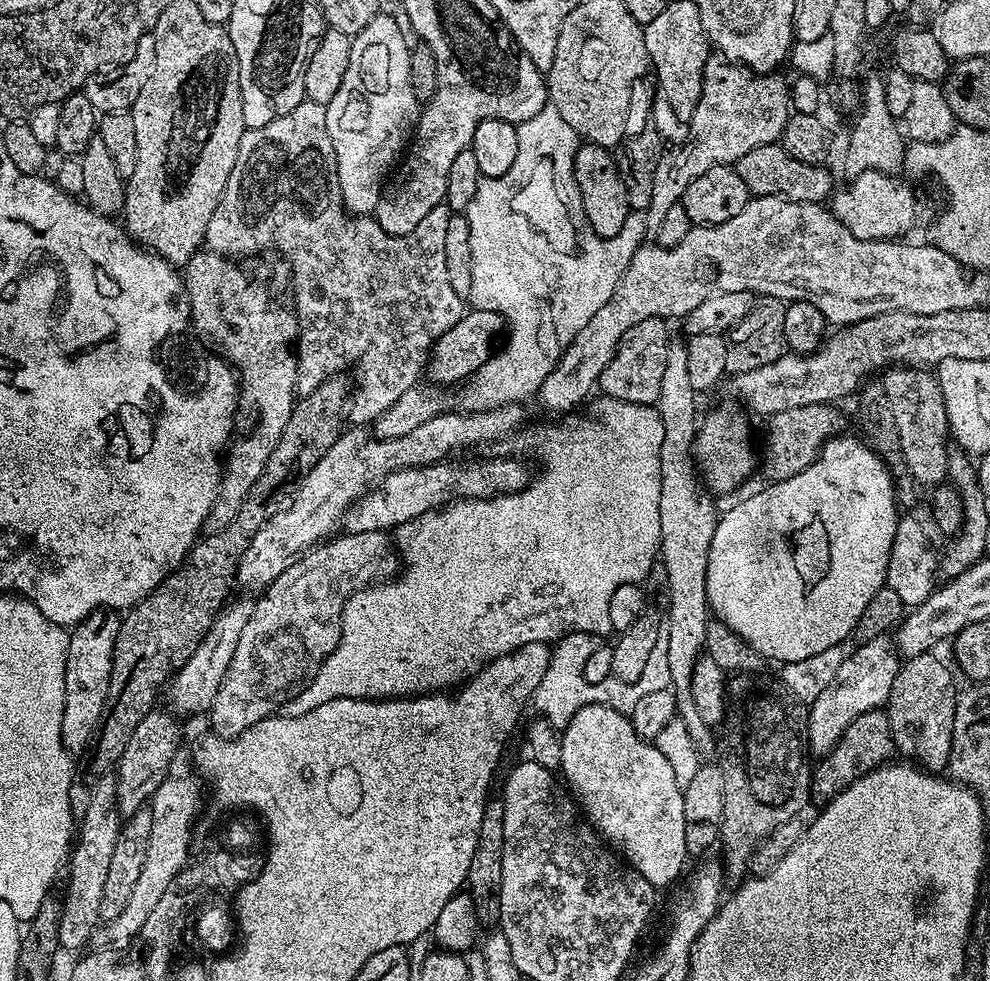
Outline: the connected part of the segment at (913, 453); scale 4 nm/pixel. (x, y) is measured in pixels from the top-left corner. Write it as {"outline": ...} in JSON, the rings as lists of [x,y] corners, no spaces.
{"outline":[[[893,366],[882,377],[886,398],[890,398],[890,407],[894,410],[894,426],[898,426],[908,473],[921,489],[931,490],[945,483],[948,480],[950,429],[942,386],[935,375],[923,367]]]}

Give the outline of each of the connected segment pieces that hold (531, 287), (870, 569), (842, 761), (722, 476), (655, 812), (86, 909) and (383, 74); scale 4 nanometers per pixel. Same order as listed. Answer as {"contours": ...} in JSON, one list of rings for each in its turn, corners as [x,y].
{"contours":[[[[551,106],[538,110],[538,114],[534,114],[534,118],[526,118],[526,122],[516,125],[516,129],[518,130],[518,158],[514,158],[514,166],[510,166],[510,170],[506,170],[506,174],[502,174],[498,178],[490,178],[489,176],[483,177],[477,188],[477,193],[474,194],[473,201],[470,202],[469,208],[466,211],[468,225],[470,226],[470,258],[472,259],[470,294],[466,297],[467,303],[471,305],[472,308],[477,308],[478,310],[494,310],[499,316],[503,316],[506,321],[506,339],[503,341],[503,344],[505,343],[504,349],[502,349],[502,344],[499,350],[493,351],[492,357],[490,357],[490,359],[467,381],[466,387],[468,387],[468,389],[464,392],[463,407],[468,410],[496,408],[499,404],[527,401],[527,396],[535,397],[537,393],[539,393],[542,382],[552,373],[552,369],[555,368],[557,362],[560,361],[560,355],[570,346],[570,342],[576,337],[578,330],[582,330],[582,326],[586,326],[586,322],[590,322],[590,318],[594,318],[594,314],[598,310],[602,310],[602,306],[606,306],[606,302],[610,302],[610,298],[616,289],[616,283],[622,278],[622,274],[626,274],[626,266],[630,266],[630,258],[634,258],[634,254],[641,245],[646,242],[646,237],[649,235],[646,230],[646,222],[644,221],[643,215],[639,212],[629,211],[626,222],[622,222],[622,230],[618,230],[618,234],[614,234],[614,238],[602,238],[588,225],[586,210],[582,206],[582,198],[579,194],[573,195],[572,200],[570,200],[570,219],[572,221],[572,227],[578,233],[578,248],[584,252],[584,264],[580,264],[580,276],[560,276],[560,280],[552,280],[552,276],[536,276],[536,272],[532,272],[532,264],[536,264],[536,260],[524,260],[524,256],[528,256],[528,252],[524,252],[524,244],[528,244],[528,223],[524,219],[521,219],[515,212],[514,206],[512,205],[514,196],[518,194],[518,190],[523,183],[530,178],[530,173],[534,171],[534,166],[538,165],[538,162],[542,162],[543,160],[552,162],[555,168],[555,178],[557,181],[563,182],[564,179],[567,181],[572,174],[572,163],[576,157],[578,137],[576,131],[564,121],[562,114],[558,114],[558,110]]],[[[841,434],[833,436],[820,450],[820,455],[802,474],[794,474],[794,478],[777,480],[769,483],[768,488],[740,500],[728,513],[721,515],[716,521],[714,538],[710,542],[710,558],[706,566],[706,594],[709,609],[719,619],[723,620],[737,636],[744,639],[754,651],[769,661],[780,660],[781,665],[790,662],[802,662],[802,658],[810,658],[810,654],[819,654],[821,650],[830,650],[835,644],[843,645],[847,636],[851,637],[856,631],[858,618],[862,618],[862,610],[870,606],[870,598],[885,587],[888,578],[888,563],[890,550],[896,541],[896,521],[898,519],[898,493],[888,471],[888,465],[880,457],[875,448],[869,446],[859,435],[848,436]]],[[[875,708],[866,714],[858,714],[850,726],[838,738],[835,748],[823,753],[819,757],[820,761],[815,761],[812,769],[812,791],[810,793],[813,801],[817,800],[817,805],[823,806],[828,801],[834,799],[846,786],[850,786],[858,778],[862,778],[867,772],[872,772],[875,768],[881,768],[884,764],[893,759],[896,752],[896,743],[890,730],[890,718],[887,711]]],[[[716,408],[703,413],[696,430],[694,443],[696,467],[708,489],[713,494],[732,492],[751,472],[758,468],[757,453],[752,453],[748,441],[748,420],[736,408]]],[[[590,704],[579,708],[570,718],[570,722],[564,725],[562,735],[560,737],[562,748],[562,760],[559,771],[562,773],[563,779],[566,781],[567,787],[570,789],[571,795],[578,801],[579,807],[582,809],[583,815],[589,824],[596,829],[597,833],[627,863],[631,864],[634,870],[638,870],[638,874],[642,874],[642,878],[646,878],[646,882],[650,882],[658,890],[664,890],[667,884],[672,884],[680,876],[680,871],[684,868],[684,863],[690,859],[690,853],[686,846],[686,814],[684,813],[684,794],[682,785],[674,778],[674,769],[670,766],[670,762],[666,760],[656,749],[655,743],[644,740],[637,734],[632,725],[631,719],[627,715],[621,713],[618,709],[612,708],[606,704]]],[[[112,774],[102,775],[98,782],[94,782],[94,790],[90,793],[90,807],[84,816],[79,817],[78,831],[66,861],[68,889],[62,895],[58,922],[61,949],[69,948],[70,951],[79,953],[95,930],[96,920],[101,919],[102,889],[106,887],[106,873],[110,857],[114,854],[114,842],[118,842],[121,823],[120,809],[116,806],[116,777]]],[[[377,14],[357,36],[352,37],[350,66],[346,66],[346,78],[342,78],[338,94],[334,94],[334,98],[326,106],[326,126],[330,130],[330,142],[334,142],[340,196],[349,213],[375,213],[380,192],[394,165],[401,159],[421,111],[421,101],[414,98],[414,86],[410,86],[409,37],[398,30],[395,15]]]]}

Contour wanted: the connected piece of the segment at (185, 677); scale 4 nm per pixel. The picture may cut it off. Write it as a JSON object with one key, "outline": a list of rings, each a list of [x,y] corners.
{"outline":[[[236,600],[225,603],[220,613],[212,620],[210,630],[206,634],[206,638],[200,645],[192,651],[190,658],[183,666],[178,669],[175,676],[168,681],[166,685],[166,696],[168,692],[168,700],[171,711],[176,714],[180,712],[204,712],[207,713],[214,702],[214,694],[218,694],[218,686],[222,686],[222,678],[226,678],[226,670],[230,670],[230,658],[234,658],[234,650],[238,647],[238,638],[242,635],[242,630],[246,627],[246,622],[250,622],[250,614],[252,613],[253,601]]]}

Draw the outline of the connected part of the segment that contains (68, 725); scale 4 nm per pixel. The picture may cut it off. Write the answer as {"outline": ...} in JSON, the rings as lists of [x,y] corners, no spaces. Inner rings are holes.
{"outline":[[[91,612],[71,629],[66,654],[64,675],[64,705],[62,706],[62,742],[68,751],[79,754],[88,747],[92,731],[98,726],[98,714],[106,702],[106,690],[110,686],[110,670],[114,642],[118,638],[119,623],[104,624],[105,613]]]}

